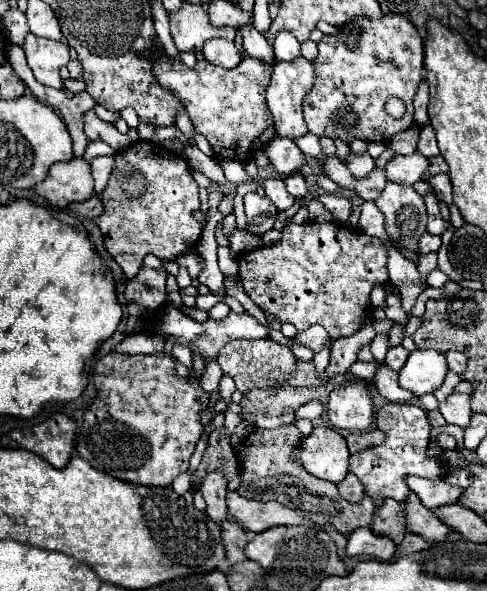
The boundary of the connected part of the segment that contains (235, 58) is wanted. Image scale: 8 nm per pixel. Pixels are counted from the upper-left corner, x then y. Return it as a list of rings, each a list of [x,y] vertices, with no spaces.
[[[210,39],[204,43],[202,47],[204,59],[210,61],[212,65],[224,67],[224,69],[232,69],[242,61],[242,55],[236,47],[234,41],[226,41],[226,39]]]

